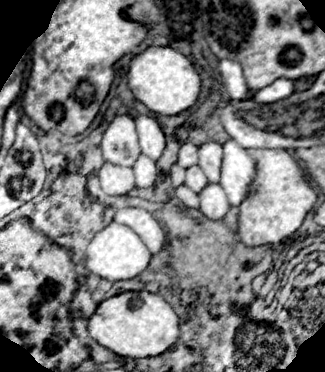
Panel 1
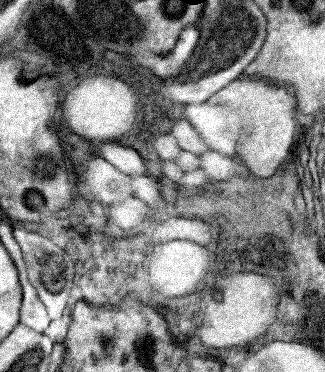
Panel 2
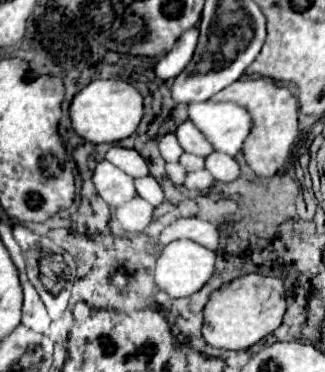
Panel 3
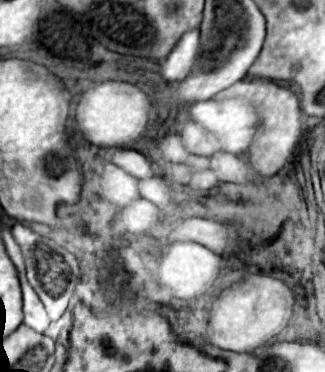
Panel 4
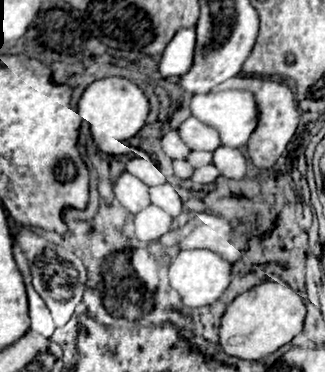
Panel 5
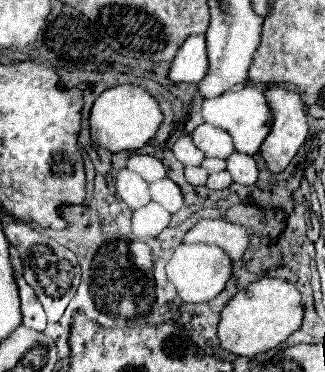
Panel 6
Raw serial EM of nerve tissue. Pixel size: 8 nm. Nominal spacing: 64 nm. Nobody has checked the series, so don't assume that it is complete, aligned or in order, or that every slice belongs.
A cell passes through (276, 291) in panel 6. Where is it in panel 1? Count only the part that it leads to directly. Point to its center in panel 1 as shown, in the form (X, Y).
(140, 325)

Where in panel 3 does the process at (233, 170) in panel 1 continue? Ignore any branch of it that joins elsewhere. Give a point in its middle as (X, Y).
(228, 125)

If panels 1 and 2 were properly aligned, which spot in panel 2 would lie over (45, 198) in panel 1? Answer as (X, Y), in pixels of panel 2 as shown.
(81, 271)

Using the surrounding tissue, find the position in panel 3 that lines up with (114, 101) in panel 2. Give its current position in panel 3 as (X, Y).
(114, 101)

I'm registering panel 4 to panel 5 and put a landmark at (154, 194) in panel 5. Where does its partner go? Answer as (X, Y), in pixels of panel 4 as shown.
(148, 188)

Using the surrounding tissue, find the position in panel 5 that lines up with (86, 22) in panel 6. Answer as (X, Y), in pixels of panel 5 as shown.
(80, 16)

